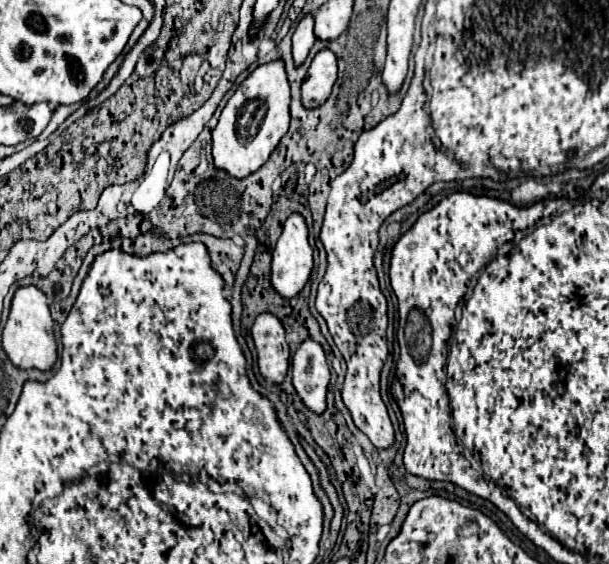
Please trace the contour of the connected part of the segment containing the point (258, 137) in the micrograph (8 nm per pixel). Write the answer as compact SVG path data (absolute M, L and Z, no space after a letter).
M279 60L257 66L255 72L235 90L213 130L215 168L225 170L233 178L247 178L257 172L289 128L289 98L285 66Z

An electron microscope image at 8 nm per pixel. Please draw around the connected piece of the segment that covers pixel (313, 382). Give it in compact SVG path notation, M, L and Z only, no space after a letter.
M305 340L293 356L291 372L293 386L305 408L323 414L327 410L325 396L329 384L329 368L323 348L313 340Z

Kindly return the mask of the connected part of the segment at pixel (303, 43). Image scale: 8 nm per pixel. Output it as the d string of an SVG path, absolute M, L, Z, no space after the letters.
M305 16L299 24L297 30L293 32L293 62L295 66L301 66L315 44L315 34L313 34L313 16Z

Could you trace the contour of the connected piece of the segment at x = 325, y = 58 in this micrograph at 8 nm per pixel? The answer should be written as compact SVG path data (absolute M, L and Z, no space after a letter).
M321 50L301 84L301 104L305 108L319 108L331 94L337 80L337 58L331 50Z

